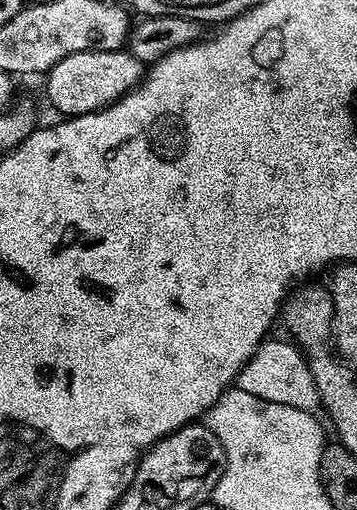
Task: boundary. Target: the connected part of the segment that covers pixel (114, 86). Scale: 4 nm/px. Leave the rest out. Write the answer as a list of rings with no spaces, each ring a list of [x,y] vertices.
[[[89,50],[69,54],[45,73],[47,100],[60,113],[60,117],[84,116],[120,100],[145,75],[145,66],[130,50]]]

